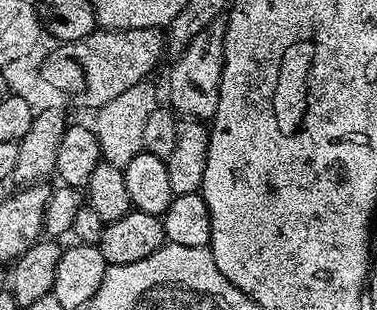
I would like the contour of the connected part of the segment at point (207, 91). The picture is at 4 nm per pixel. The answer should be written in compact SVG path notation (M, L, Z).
M219 17L215 19L211 24L207 25L203 30L199 32L191 40L191 42L186 46L184 51L182 51L174 60L176 60L175 64L171 68L171 72L169 74L169 98L171 102L169 102L170 107L182 117L190 118L190 119L197 119L202 122L209 122L212 121L214 114L217 112L218 108L218 96L219 96L219 86L222 82L222 72L223 72L223 62L225 61L225 34L226 34L226 26L228 21L224 17Z

